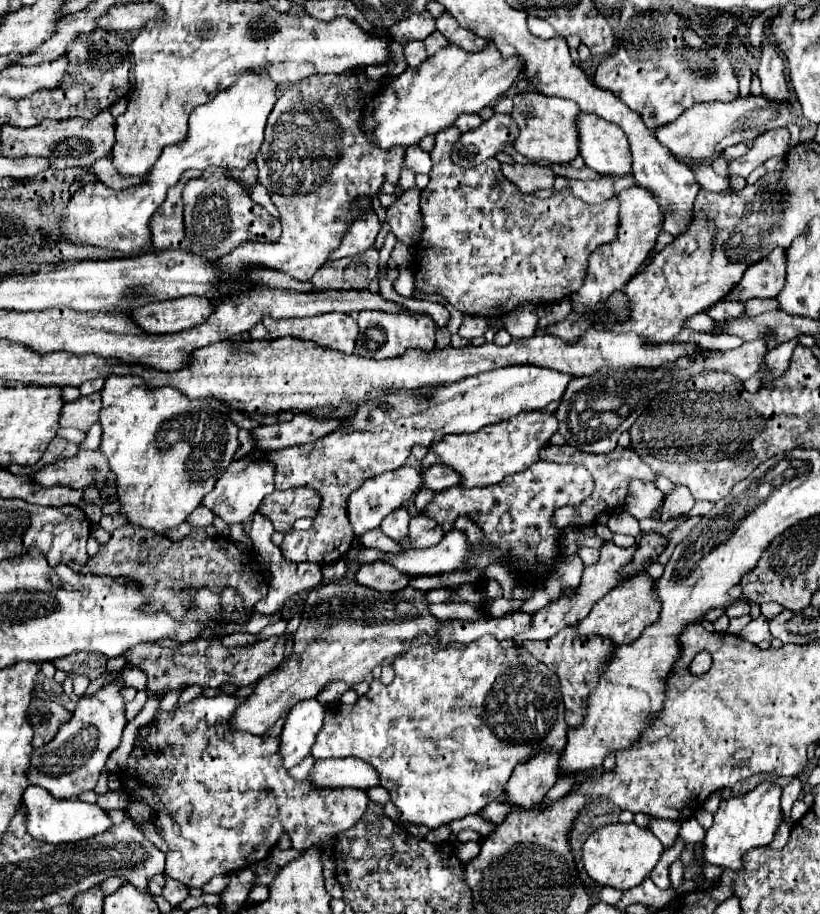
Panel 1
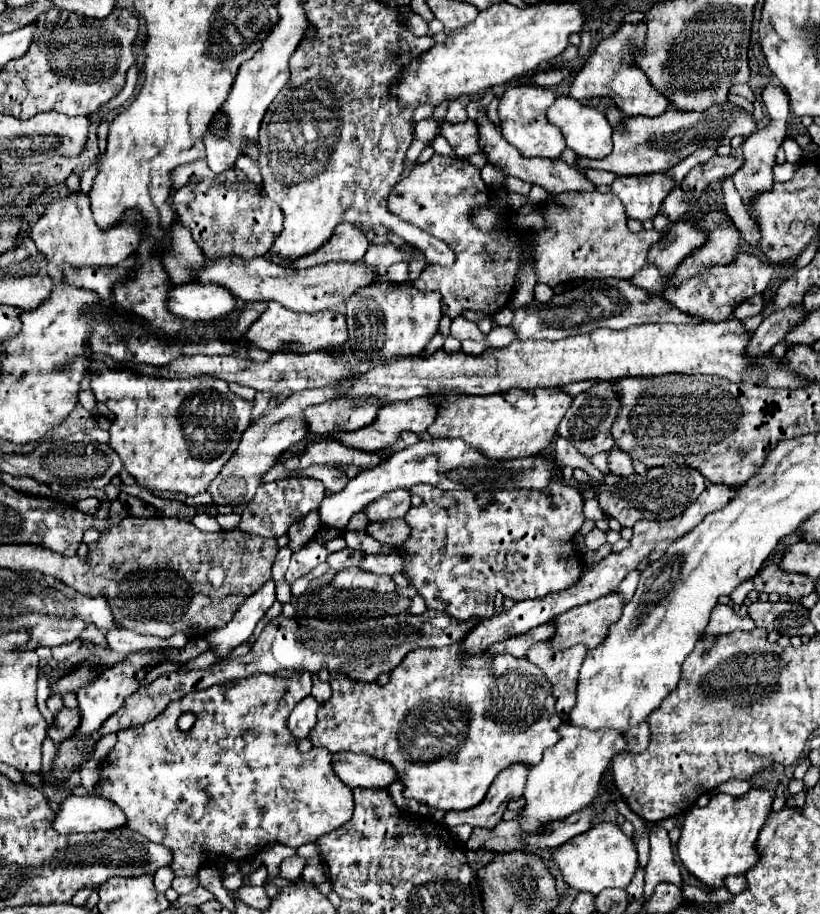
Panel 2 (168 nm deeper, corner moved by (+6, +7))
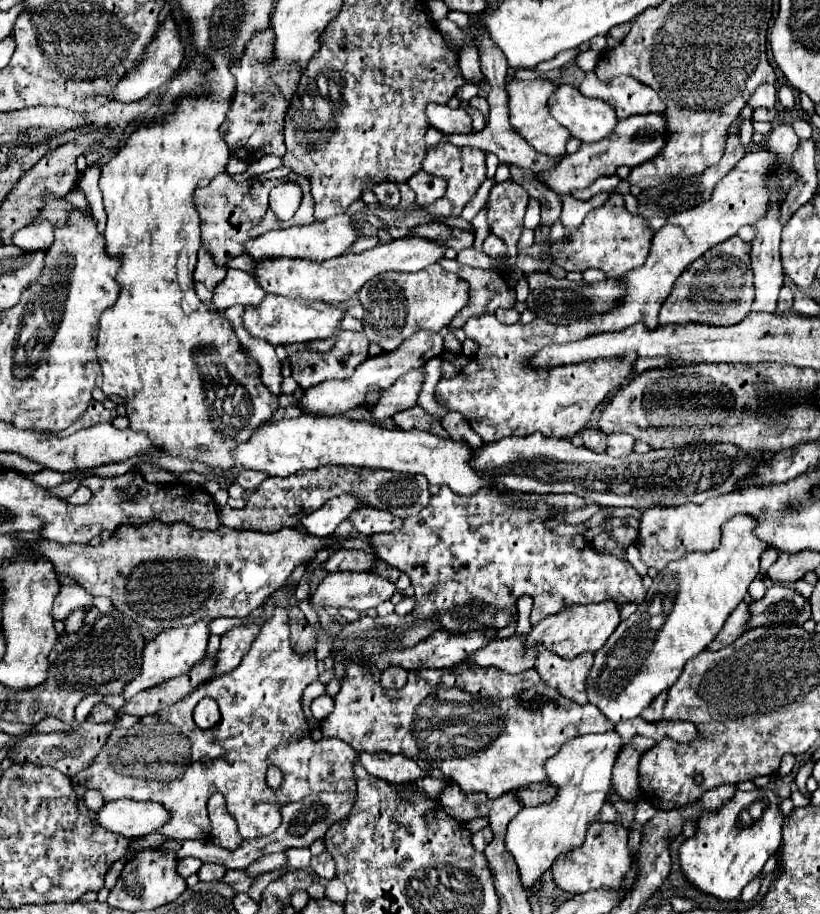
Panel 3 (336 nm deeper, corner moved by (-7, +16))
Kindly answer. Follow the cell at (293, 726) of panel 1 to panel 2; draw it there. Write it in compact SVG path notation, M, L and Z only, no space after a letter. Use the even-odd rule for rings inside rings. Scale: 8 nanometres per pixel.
M312 695L304 697L304 701L300 701L296 705L296 709L288 717L288 729L294 735L294 739L300 741L300 739L308 737L308 733L316 725L316 711L318 711L318 707L320 707L320 703Z

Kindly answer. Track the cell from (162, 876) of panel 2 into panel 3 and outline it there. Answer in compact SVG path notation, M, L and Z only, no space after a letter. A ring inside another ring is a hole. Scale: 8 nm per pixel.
M181 858L179 860L179 866L177 866L177 872L183 876L183 878L187 878L187 876L191 876L191 874L197 874L199 872L199 868L201 868L201 860L197 860L197 858Z

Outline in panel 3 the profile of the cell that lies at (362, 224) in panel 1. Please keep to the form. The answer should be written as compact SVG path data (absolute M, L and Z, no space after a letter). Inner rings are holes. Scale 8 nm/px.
M347 214L333 216L323 222L315 222L309 226L291 226L285 230L273 230L265 232L263 236L257 236L245 244L245 254L249 254L253 260L273 260L273 258L305 258L305 260L329 260L343 254L355 240L359 238L359 232L351 226L351 220Z

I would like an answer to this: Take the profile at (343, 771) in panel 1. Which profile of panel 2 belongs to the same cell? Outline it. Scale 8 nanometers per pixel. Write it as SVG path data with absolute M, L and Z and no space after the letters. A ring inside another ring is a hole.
M340 751L332 757L332 769L348 787L376 787L384 789L390 783L398 781L398 775L392 765L386 761L374 759L362 753Z

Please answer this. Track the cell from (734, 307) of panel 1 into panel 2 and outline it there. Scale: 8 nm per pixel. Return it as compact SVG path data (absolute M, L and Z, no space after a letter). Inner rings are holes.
M756 295L756 297L748 299L748 301L742 301L740 307L734 309L732 317L736 317L736 319L744 319L744 317L756 315L756 313L760 313L760 311L764 309L764 305L766 305L766 303L764 303L764 297L762 297L762 295Z

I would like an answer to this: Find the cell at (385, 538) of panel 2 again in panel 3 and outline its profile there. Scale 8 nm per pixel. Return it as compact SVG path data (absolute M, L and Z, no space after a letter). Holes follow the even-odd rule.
M361 506L349 514L349 522L357 532L363 536L371 534L381 534L381 532L393 532L395 528L401 528L403 520L395 518L393 514L369 506Z

